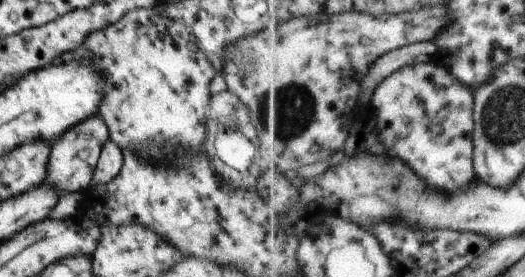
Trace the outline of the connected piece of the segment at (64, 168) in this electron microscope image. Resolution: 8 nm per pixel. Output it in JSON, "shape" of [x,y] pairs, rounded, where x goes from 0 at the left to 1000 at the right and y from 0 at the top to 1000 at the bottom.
{"shape":[[[187,412],[156,433],[152,448],[141,448],[122,477],[118,498],[110,498],[99,520],[91,578],[88,578],[88,639],[82,661],[91,664],[107,700],[130,700],[133,693],[156,693],[171,671],[179,606],[189,570],[190,542],[208,491],[198,440]]]}

